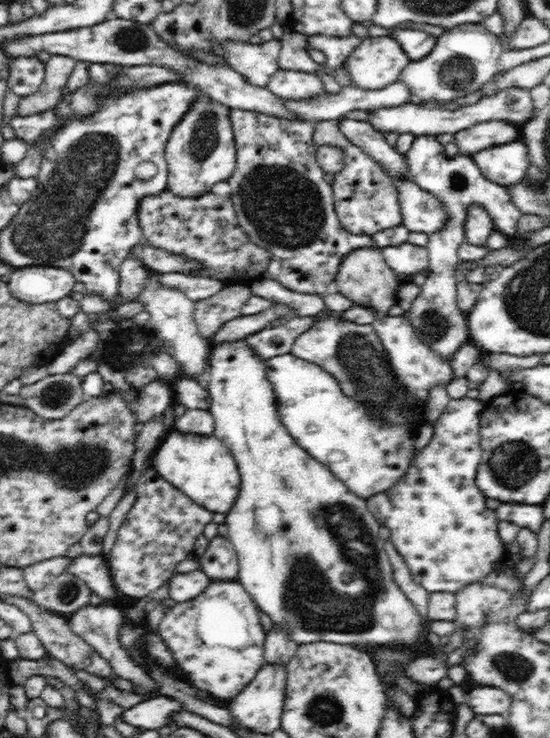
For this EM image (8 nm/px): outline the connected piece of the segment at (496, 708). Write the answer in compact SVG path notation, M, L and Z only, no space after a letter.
M479 685L475 689L469 690L468 694L464 694L464 690L454 686L454 688L450 688L448 694L456 706L466 704L477 717L481 714L505 716L511 705L510 695L506 691L490 686Z

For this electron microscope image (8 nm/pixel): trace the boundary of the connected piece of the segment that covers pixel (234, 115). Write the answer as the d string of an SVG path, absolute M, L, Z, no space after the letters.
M230 109L230 121L237 148L237 163L227 180L231 187L230 197L238 223L250 241L270 253L270 264L262 277L276 280L300 294L323 296L333 289L344 256L358 248L378 246L375 246L372 236L355 235L342 227L334 209L332 187L324 180L324 171L315 159L317 146L312 141L314 124L240 109Z

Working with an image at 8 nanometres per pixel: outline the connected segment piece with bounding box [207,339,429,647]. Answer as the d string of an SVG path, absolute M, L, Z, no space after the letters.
M242 339L232 341L232 342L222 342L222 344L212 344L212 354L210 354L209 361L209 369L207 372L210 374L210 382L208 382L209 397L210 397L210 412L214 417L214 436L218 437L218 440L221 440L228 449L231 450L232 457L234 457L234 461L236 461L238 465L238 472L241 476L240 483L240 492L238 493L238 498L234 501L233 507L225 514L225 524L228 528L228 537L227 539L232 543L234 550L236 551L238 557L238 576L237 582L240 583L243 588L246 590L246 593L253 599L256 603L256 606L270 616L270 620L272 620L275 626L279 626L294 642L299 645L302 644L310 644L318 641L326 641L330 643L336 644L346 644L346 645L355 645L360 642L364 642L366 644L372 645L386 645L386 646L398 646L402 645L404 647L414 646L416 642L420 642L420 640L424 640L424 634L429 631L428 630L428 621L421 621L420 615L418 615L418 611L412 605L412 602L405 596L404 593L400 591L400 588L394 581L394 576L392 575L392 567L390 565L390 561L388 560L388 555L386 555L386 550L384 549L385 540L380 537L380 524L376 520L376 517L369 511L367 507L366 499L360 498L358 495L354 494L344 483L338 480L333 472L330 472L330 469L325 465L320 463L318 460L315 460L306 450L303 450L297 442L294 440L294 437L290 436L290 433L284 427L284 423L282 423L282 419L280 419L280 413L278 413L278 403L276 403L276 394L274 393L272 384L268 381L267 372L266 372L266 359L259 358L255 351L246 343L243 342Z

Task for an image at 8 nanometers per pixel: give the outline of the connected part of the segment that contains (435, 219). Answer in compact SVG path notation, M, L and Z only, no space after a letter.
M389 175L398 193L402 225L410 232L424 232L431 235L441 229L447 220L445 208L431 194L422 190L413 181Z

